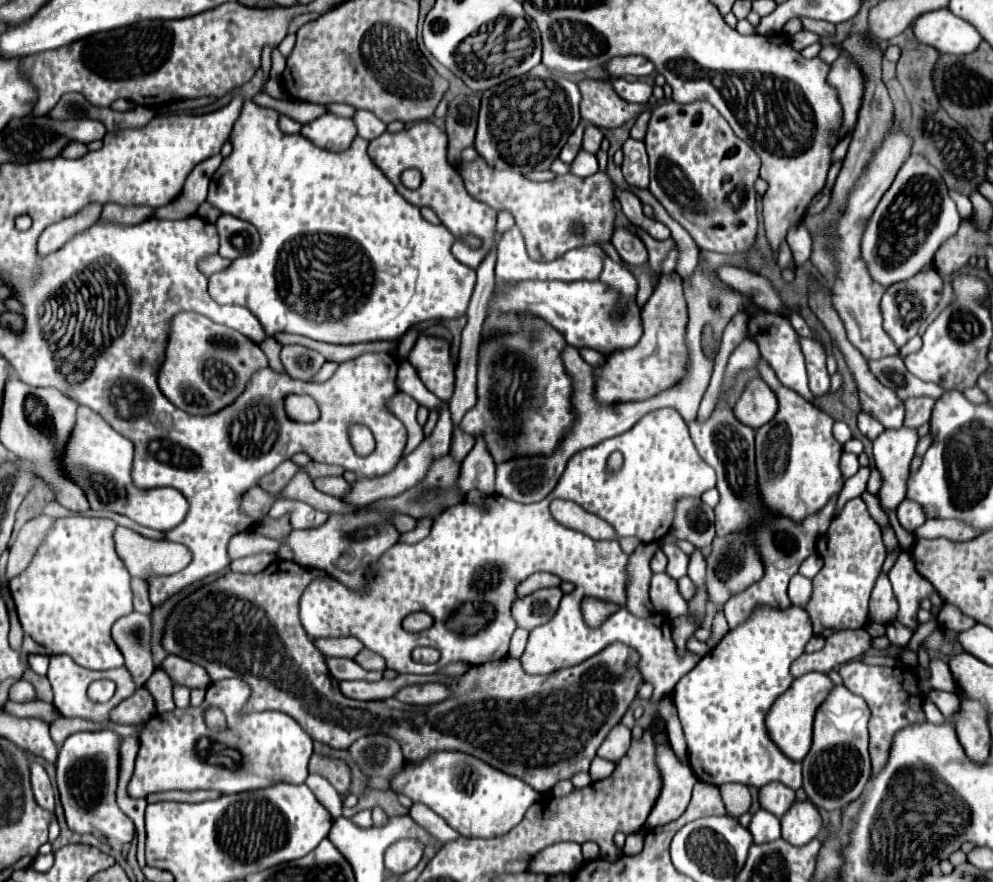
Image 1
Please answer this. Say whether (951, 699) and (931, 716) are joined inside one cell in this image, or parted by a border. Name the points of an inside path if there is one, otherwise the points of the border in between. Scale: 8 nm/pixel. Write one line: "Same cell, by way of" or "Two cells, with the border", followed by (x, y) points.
Two cells, with the border (926, 696), (929, 698), (929, 701), (932, 701), (937, 706), (937, 709), (939, 709), (939, 711), (943, 713), (946, 720)

